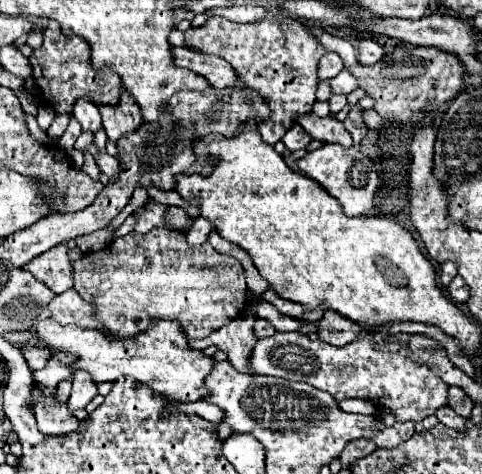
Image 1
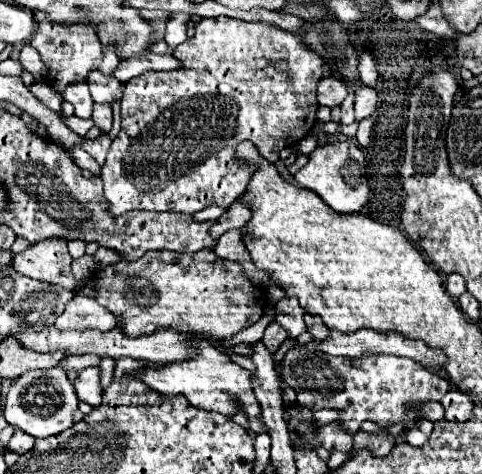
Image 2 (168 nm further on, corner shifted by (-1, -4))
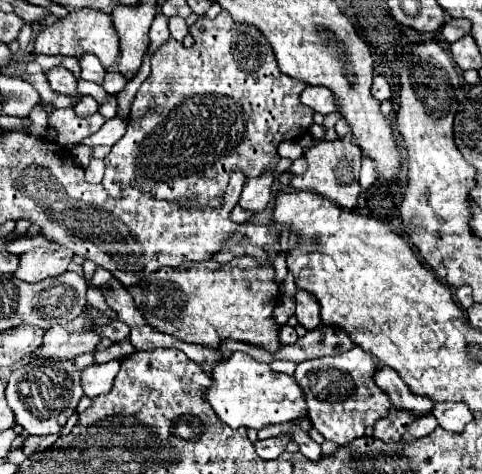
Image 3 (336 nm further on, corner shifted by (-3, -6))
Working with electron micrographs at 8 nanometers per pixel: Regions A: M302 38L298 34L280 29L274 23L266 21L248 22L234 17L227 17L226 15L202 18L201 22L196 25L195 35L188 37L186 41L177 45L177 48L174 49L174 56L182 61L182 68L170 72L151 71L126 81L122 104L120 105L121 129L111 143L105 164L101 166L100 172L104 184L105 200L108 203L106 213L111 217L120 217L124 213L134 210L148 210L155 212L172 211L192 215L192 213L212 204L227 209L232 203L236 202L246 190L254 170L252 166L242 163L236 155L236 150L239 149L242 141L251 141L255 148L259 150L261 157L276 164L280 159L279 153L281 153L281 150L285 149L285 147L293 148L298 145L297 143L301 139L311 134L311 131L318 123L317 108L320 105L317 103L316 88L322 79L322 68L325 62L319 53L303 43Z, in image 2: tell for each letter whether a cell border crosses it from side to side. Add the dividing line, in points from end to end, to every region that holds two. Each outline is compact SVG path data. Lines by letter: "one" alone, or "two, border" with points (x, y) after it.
A: one

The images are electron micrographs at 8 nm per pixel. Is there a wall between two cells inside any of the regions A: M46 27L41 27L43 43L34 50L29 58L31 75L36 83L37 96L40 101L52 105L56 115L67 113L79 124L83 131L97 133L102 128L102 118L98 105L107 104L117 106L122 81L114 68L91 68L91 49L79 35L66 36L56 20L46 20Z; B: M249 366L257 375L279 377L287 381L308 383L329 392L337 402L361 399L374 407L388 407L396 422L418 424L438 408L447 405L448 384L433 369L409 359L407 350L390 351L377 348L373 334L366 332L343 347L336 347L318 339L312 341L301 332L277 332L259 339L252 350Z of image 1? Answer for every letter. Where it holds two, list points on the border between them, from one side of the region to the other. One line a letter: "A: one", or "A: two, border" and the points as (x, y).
A: two, border (97, 106), (90, 99), (81, 97), (73, 104), (71, 114)
B: one

